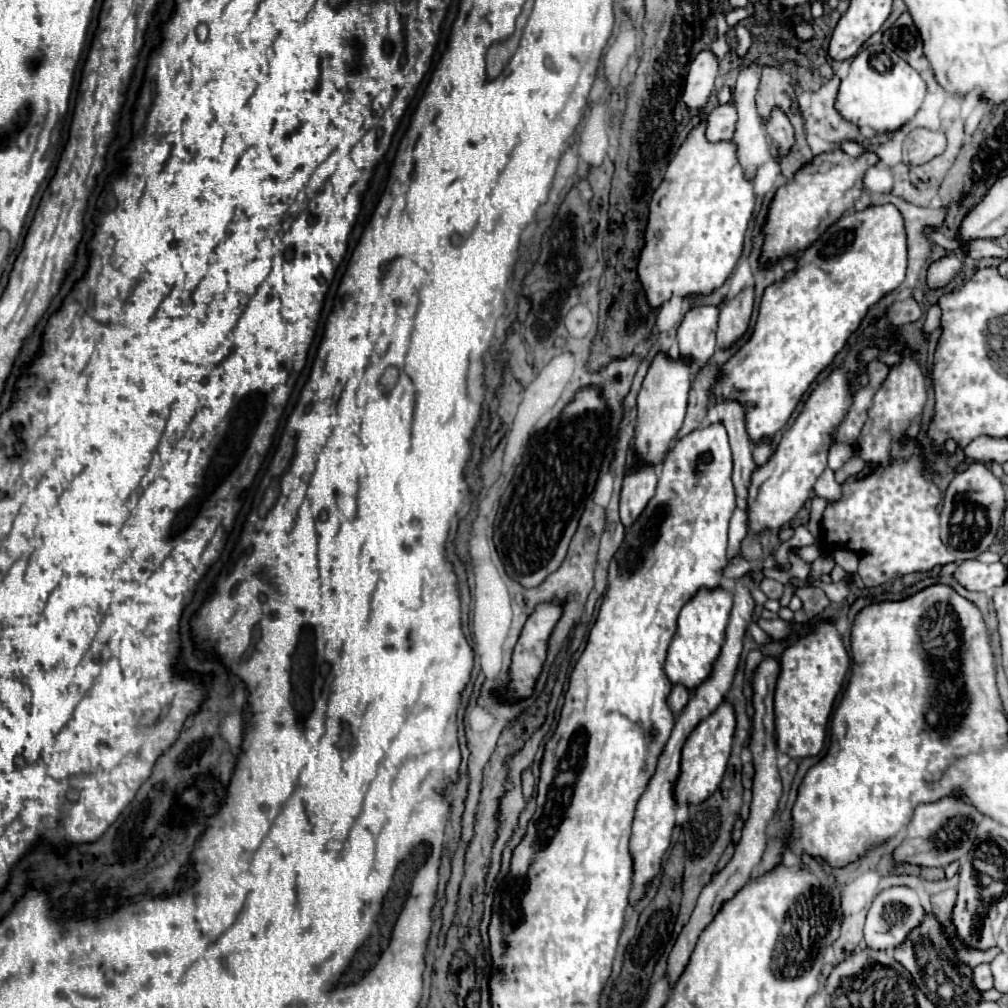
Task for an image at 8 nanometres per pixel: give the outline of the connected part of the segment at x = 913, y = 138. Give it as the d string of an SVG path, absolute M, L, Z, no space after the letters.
M912 129L904 137L902 161L906 165L924 165L924 163L932 161L934 157L942 155L944 149L946 149L944 133L934 133L928 129Z

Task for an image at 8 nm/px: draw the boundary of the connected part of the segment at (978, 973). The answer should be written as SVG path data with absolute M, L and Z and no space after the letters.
M982 963L982 965L978 965L978 967L974 969L974 983L976 983L976 987L978 987L980 991L992 989L992 985L994 985L994 975L992 975L992 969L990 969L988 963Z

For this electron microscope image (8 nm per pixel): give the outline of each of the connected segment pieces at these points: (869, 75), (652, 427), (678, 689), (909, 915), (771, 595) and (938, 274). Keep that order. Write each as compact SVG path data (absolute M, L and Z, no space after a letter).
M870 45L862 49L850 63L848 77L840 83L836 97L836 111L842 119L856 127L870 127L876 135L892 135L904 129L918 113L924 101L924 81L904 59L900 59L886 45Z
M656 353L656 357L652 359L638 393L638 425L634 441L634 451L638 453L638 457L646 457L646 461L650 463L658 463L666 455L666 447L672 439L676 439L686 415L692 375L690 357L670 357L668 353Z
M676 685L676 687L672 689L668 703L670 703L670 709L674 711L674 715L678 715L680 709L688 703L688 697L690 697L690 691L688 691L684 685Z
M898 885L898 887L888 887L884 889L872 903L868 917L866 917L866 927L864 927L864 941L868 947L874 949L888 949L894 945L900 945L906 939L906 933L922 921L924 909L920 905L920 899L914 889Z
M762 579L760 581L760 589L766 593L768 599L776 599L780 601L782 599L782 591L784 591L784 585L774 581L774 579Z
M954 251L954 253L948 253L948 255L940 257L938 261L930 263L928 273L926 273L928 287L930 289L942 289L942 287L946 287L962 271L964 259L966 259L964 251Z

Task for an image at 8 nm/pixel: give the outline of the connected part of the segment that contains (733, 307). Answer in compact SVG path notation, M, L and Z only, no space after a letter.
M744 289L736 297L726 299L718 321L718 347L730 347L748 329L754 305L754 289Z

